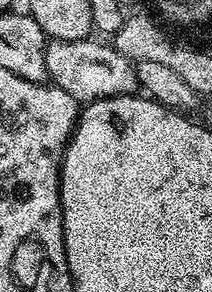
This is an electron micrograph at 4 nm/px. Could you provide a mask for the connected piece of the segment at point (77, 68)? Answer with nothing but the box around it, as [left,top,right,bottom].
[46,39,140,103]

